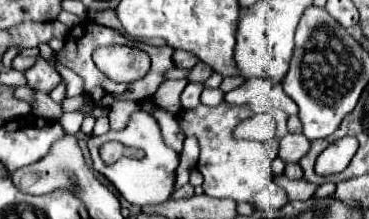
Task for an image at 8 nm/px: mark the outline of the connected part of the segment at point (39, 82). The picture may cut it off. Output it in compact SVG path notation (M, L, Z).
M37 58L35 66L25 72L25 78L27 78L27 84L33 90L41 90L41 92L47 92L47 94L61 82L61 76L55 70L55 66L45 62L43 58Z

